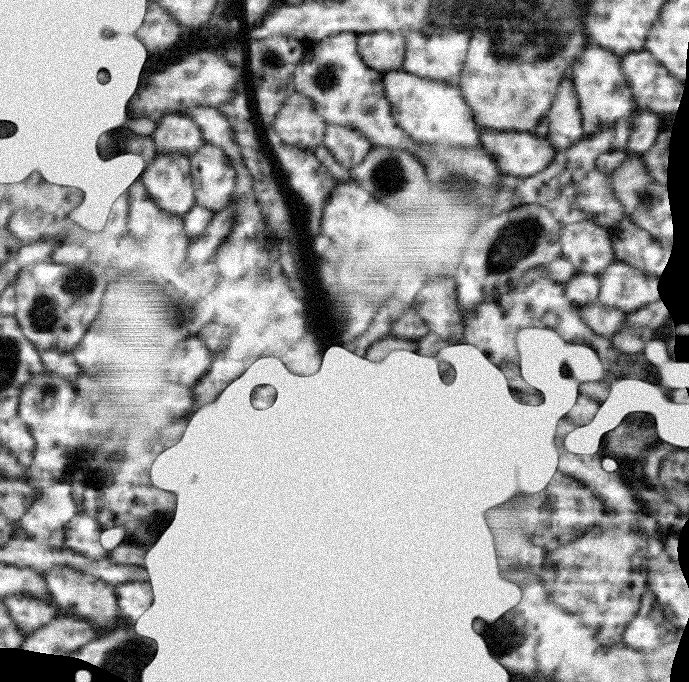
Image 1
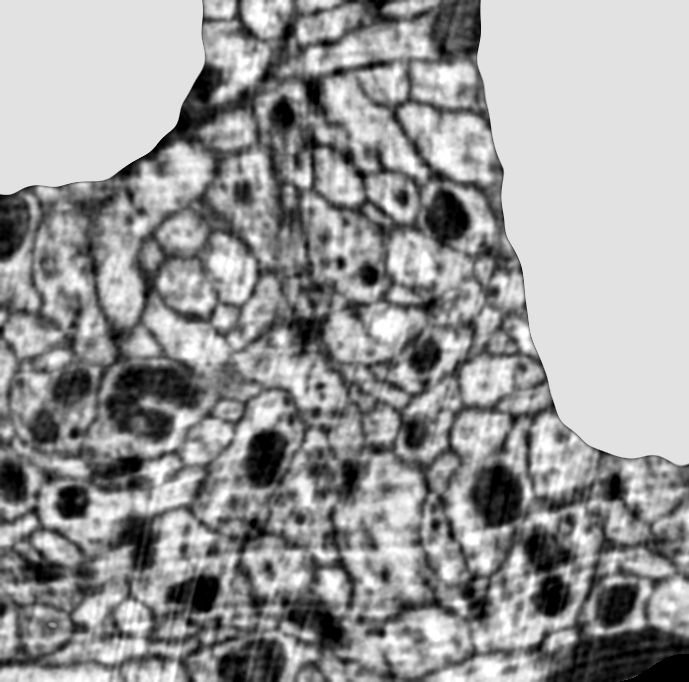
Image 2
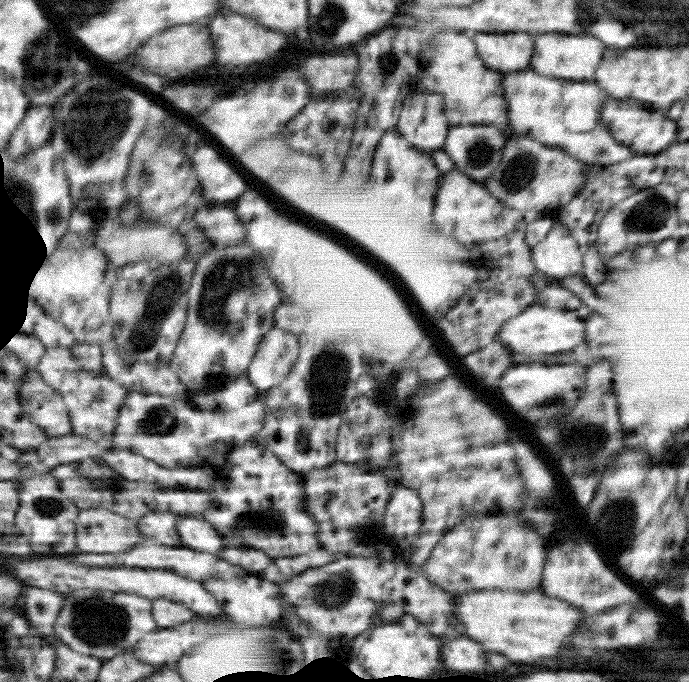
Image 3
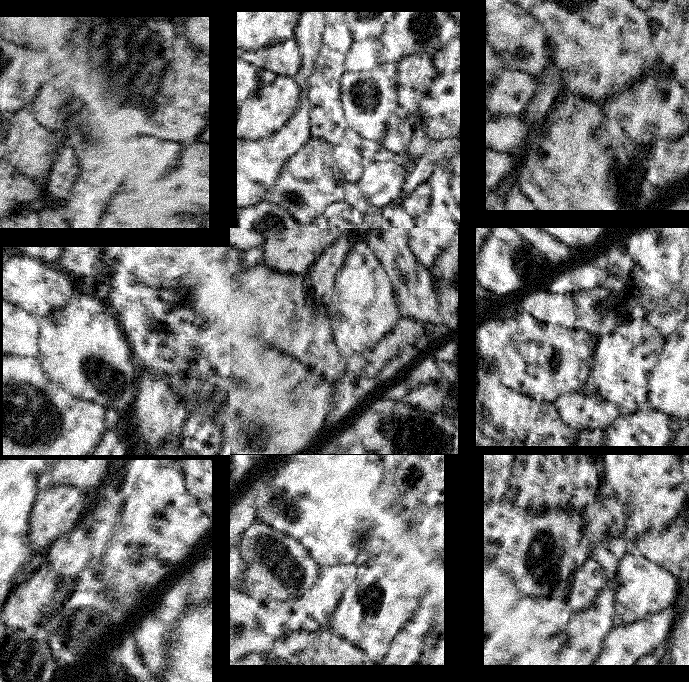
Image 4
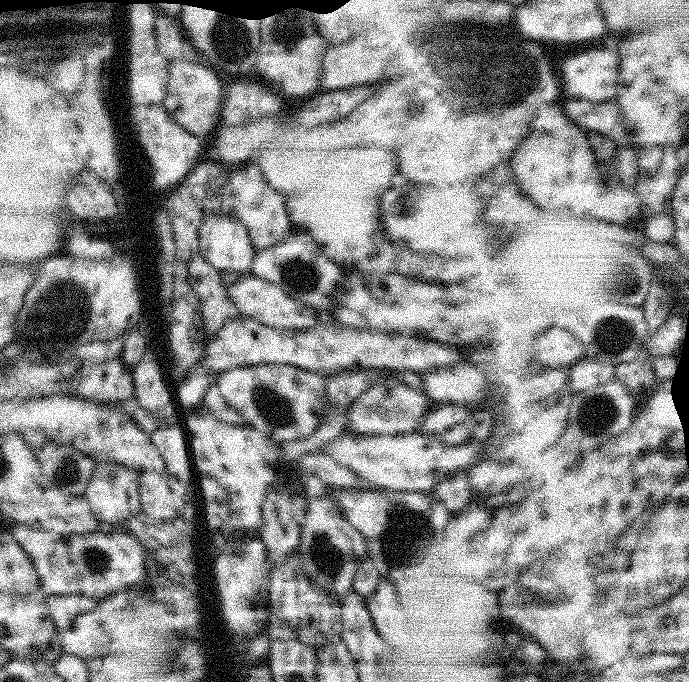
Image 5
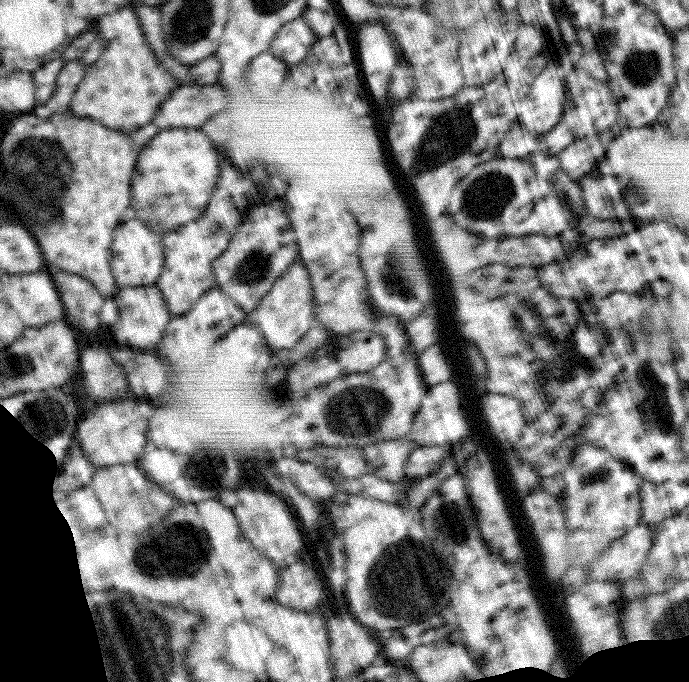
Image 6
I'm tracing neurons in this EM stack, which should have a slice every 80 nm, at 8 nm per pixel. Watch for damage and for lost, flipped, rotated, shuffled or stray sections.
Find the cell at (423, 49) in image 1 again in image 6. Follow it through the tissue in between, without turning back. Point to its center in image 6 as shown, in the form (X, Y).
(138, 252)

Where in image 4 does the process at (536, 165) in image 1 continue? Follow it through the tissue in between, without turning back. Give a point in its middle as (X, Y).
(263, 115)

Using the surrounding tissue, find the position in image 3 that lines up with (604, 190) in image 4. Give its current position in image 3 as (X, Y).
(669, 429)

